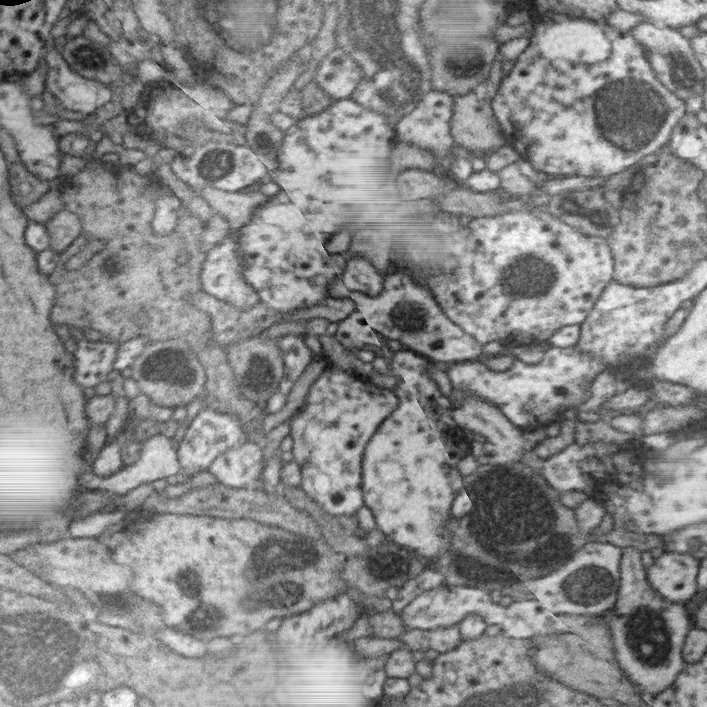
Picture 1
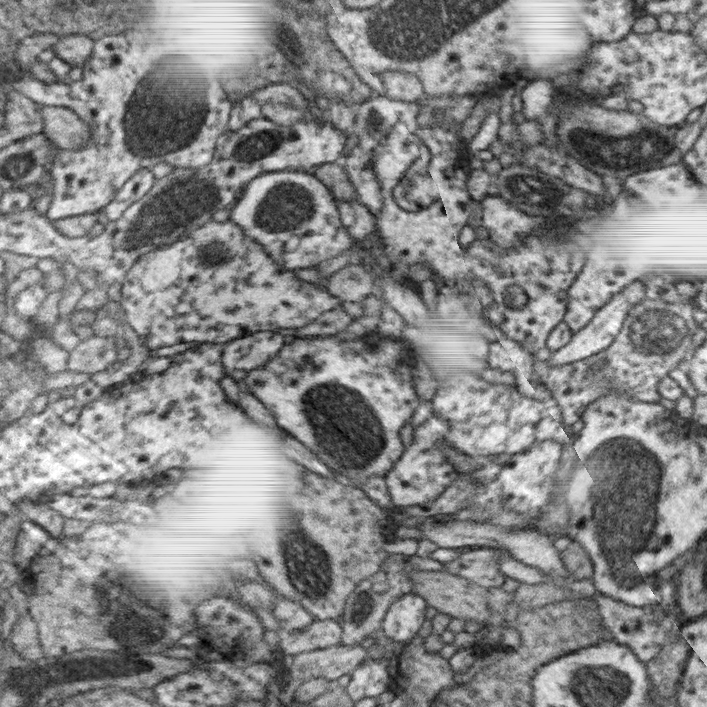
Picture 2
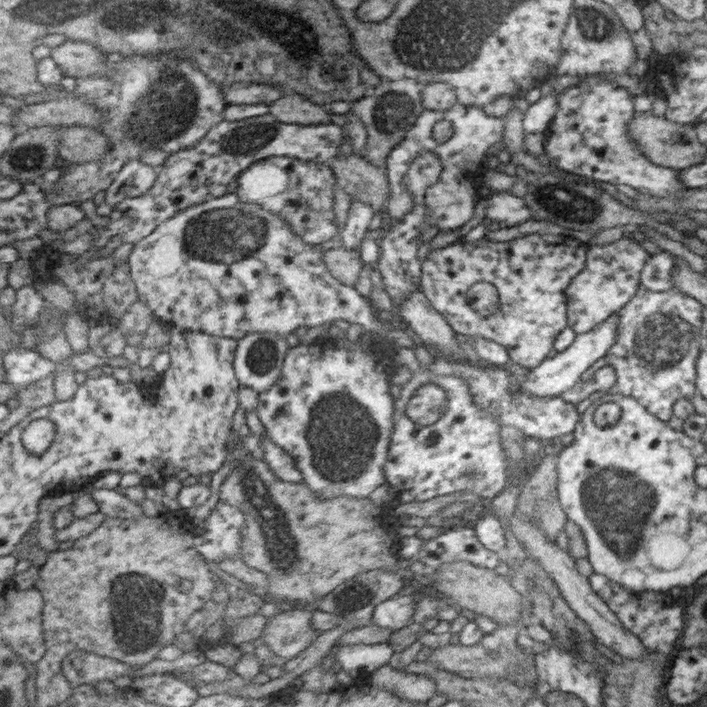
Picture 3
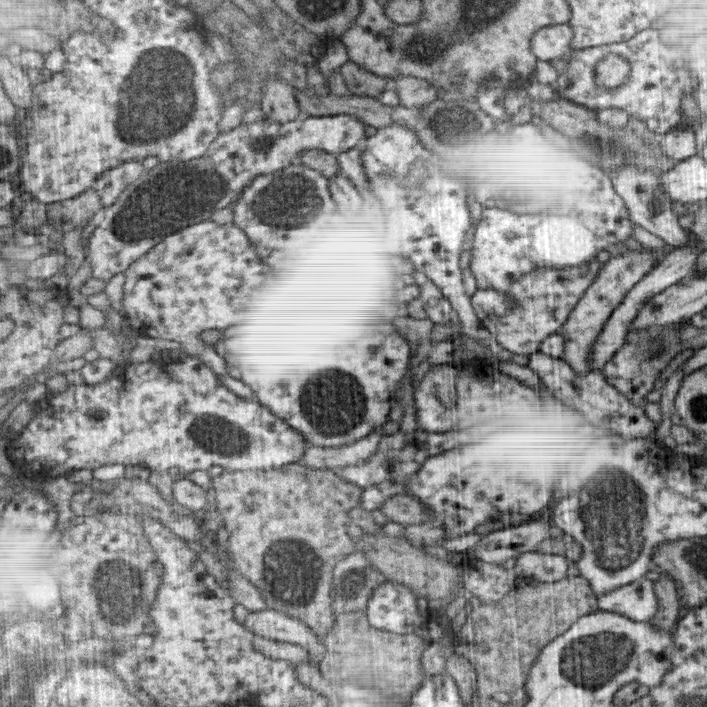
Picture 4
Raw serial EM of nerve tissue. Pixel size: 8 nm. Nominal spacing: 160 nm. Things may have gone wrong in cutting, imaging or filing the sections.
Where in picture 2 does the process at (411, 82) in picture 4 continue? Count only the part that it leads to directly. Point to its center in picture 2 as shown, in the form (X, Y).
(404, 87)

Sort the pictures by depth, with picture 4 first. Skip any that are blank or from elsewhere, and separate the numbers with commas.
4, 2, 3, 1

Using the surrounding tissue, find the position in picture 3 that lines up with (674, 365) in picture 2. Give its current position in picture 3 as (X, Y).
(676, 379)

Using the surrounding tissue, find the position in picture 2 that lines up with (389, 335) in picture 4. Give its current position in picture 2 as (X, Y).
(404, 357)

